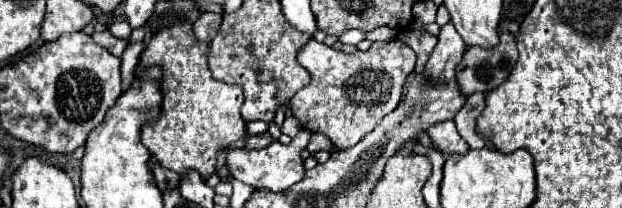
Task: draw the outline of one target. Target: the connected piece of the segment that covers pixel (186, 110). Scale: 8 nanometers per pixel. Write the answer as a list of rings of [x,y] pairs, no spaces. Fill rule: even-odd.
[[[177,21],[167,29],[153,33],[139,57],[141,67],[161,67],[161,111],[155,121],[141,127],[141,143],[159,165],[179,175],[195,169],[207,179],[215,173],[217,151],[245,137],[245,121],[239,113],[243,93],[237,85],[223,85],[211,77],[207,67],[207,45],[197,41],[191,23]]]

